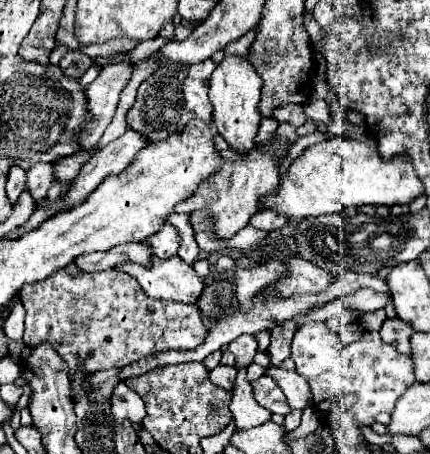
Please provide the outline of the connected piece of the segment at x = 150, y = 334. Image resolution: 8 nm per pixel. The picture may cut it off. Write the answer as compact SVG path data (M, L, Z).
M71 264L65 266L63 270L57 270L55 274L51 274L51 278L45 278L43 282L33 282L31 286L23 286L23 290L19 290L19 298L27 310L23 342L31 348L43 342L51 344L57 350L57 354L67 362L69 378L73 378L73 374L79 368L83 368L85 374L93 374L99 370L127 366L139 358L151 356L161 350L193 350L205 340L207 334L207 328L201 322L195 304L151 298L143 292L137 280L117 270L91 274Z

